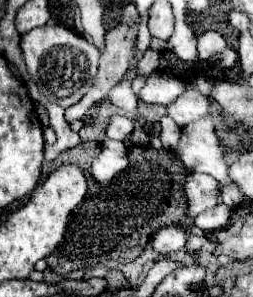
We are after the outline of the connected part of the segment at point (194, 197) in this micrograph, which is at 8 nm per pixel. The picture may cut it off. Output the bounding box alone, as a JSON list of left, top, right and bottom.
[185,173,219,217]

